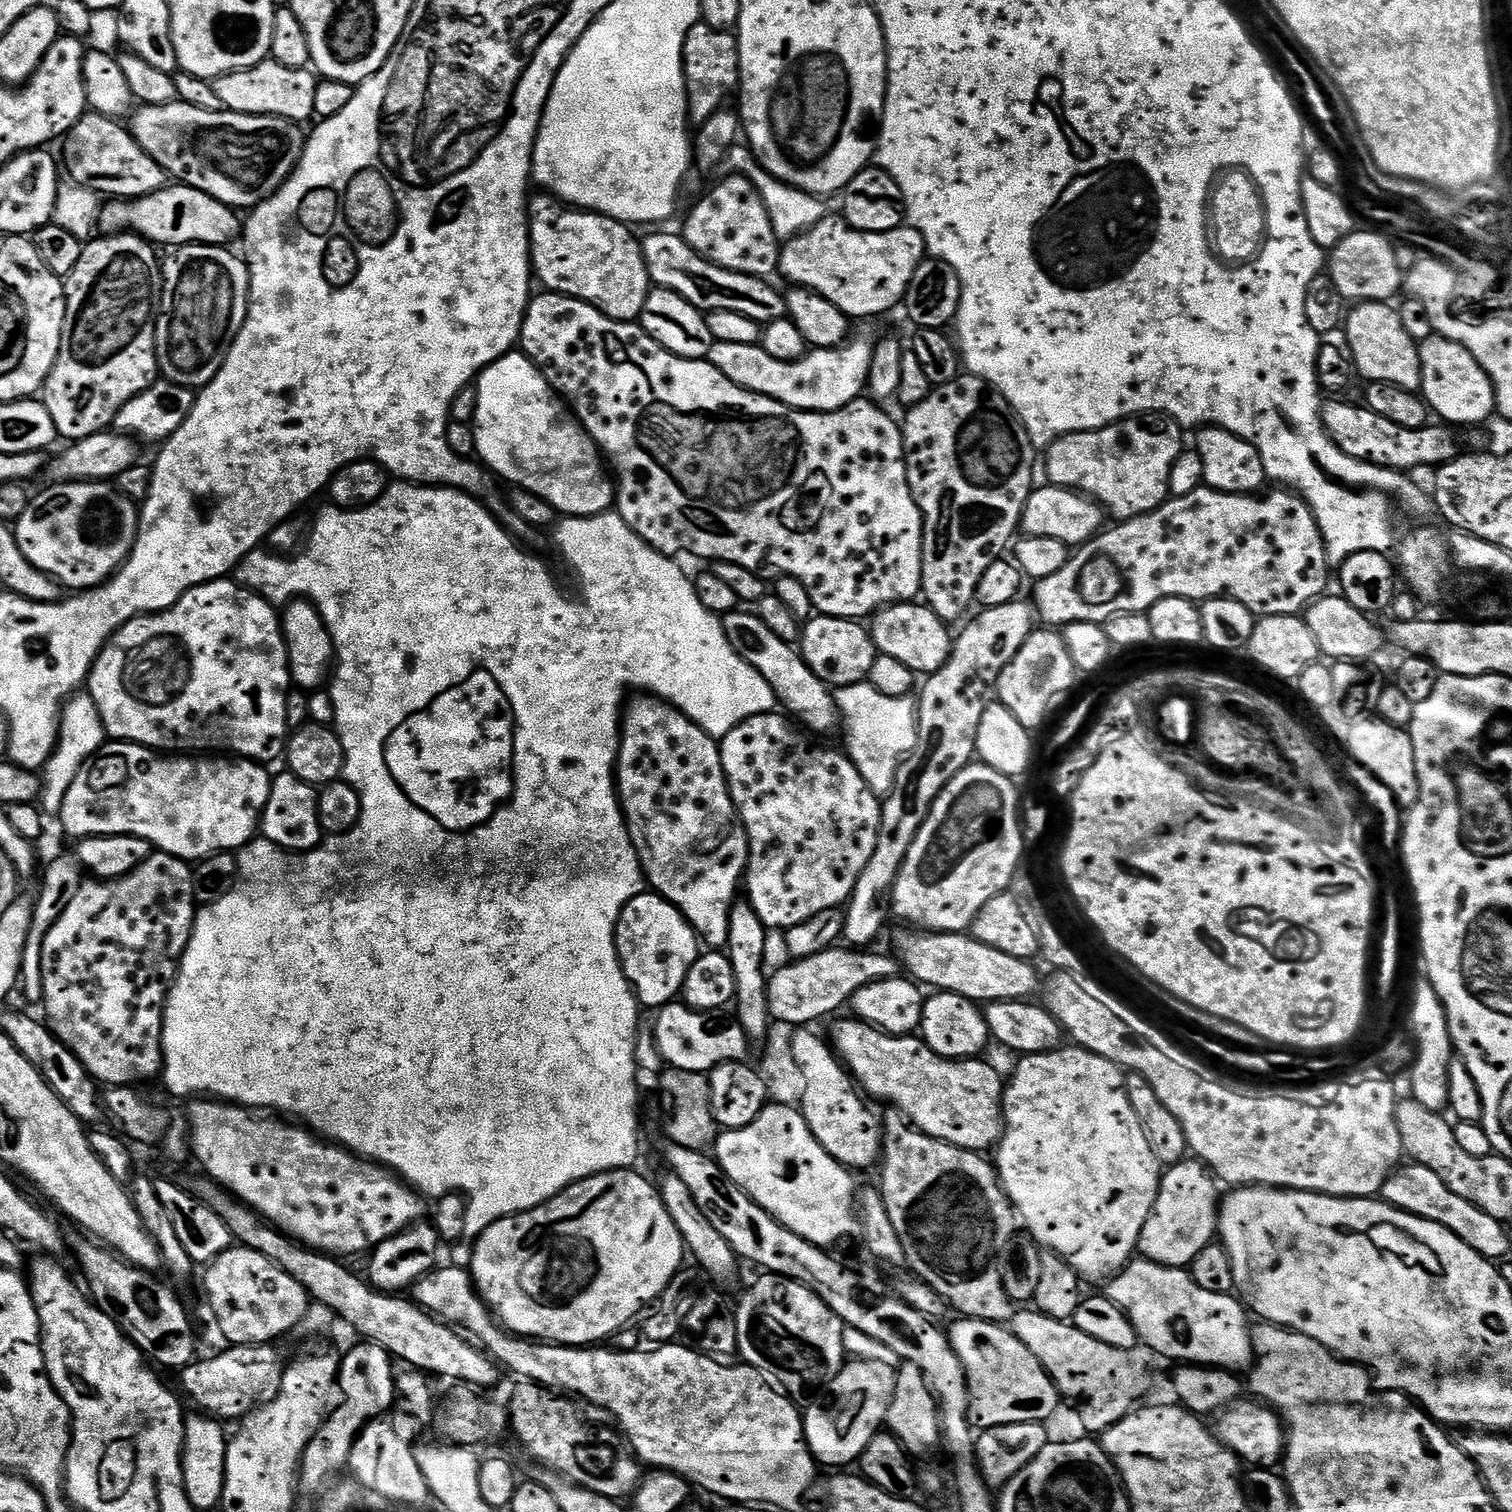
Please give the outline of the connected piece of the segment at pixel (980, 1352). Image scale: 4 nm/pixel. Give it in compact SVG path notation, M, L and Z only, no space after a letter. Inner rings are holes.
M986 1320L957 1321L947 1334L964 1367L968 1419L973 1429L1014 1422L1044 1423L1060 1405L1060 1395L1038 1358L1007 1327Z

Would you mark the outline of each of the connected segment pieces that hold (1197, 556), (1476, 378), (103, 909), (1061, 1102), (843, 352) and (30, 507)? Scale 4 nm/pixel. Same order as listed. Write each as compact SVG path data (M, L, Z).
M1201 486L1190 494L1172 496L1153 512L1113 523L1112 529L1109 527L1093 536L1087 544L1079 545L1058 574L1035 581L1034 607L1039 619L1043 623L1045 620L1048 626L1074 622L1103 625L1112 616L1131 612L1147 614L1155 604L1162 602L1162 598L1203 602L1223 596L1242 602L1242 606L1257 618L1300 616L1313 600L1329 591L1326 546L1304 497L1291 490L1272 491L1276 492L1243 496Z
M1433 334L1428 340L1423 341L1423 343L1419 345L1419 349L1419 391L1422 393L1429 409L1431 409L1435 415L1437 412L1437 414L1444 419L1441 421L1447 422L1452 426L1457 426L1456 424L1472 424L1468 426L1480 426L1492 419L1496 412L1496 395L1492 389L1492 380L1486 374L1486 370L1482 370L1482 366L1478 366L1474 354L1470 354L1470 350L1466 350L1458 342L1448 340L1445 336L1439 334Z
M157 851L130 874L119 876L116 880L96 878L91 882L93 884L84 882L81 885L74 898L70 899L70 904L66 906L45 936L41 956L42 986L44 987L42 1010L45 1012L43 1015L53 1034L80 1059L82 1066L86 1066L93 1080L104 1086L140 1086L143 1085L143 1080L152 1080L155 1076L157 1079L164 1070L164 1006L168 1002L168 990L176 981L176 971L180 969L180 960L190 942L192 923L196 921L198 911L197 905L192 905L191 896L192 884L194 888L194 872L185 861Z
M1061 1046L1053 1052L1020 1056L1017 1061L1012 1077L1007 1077L1006 1080L1004 1132L994 1149L994 1167L997 1176L1000 1177L1000 1187L1008 1195L1008 1201L1012 1203L1019 1223L1023 1227L1024 1224L1028 1227L1025 1228L1027 1235L1031 1236L1041 1249L1061 1256L1076 1271L1081 1281L1107 1282L1128 1265L1134 1253L1139 1249L1142 1226L1146 1226L1146 1218L1150 1218L1150 1210L1154 1210L1162 1175L1162 1166L1154 1158L1154 1153L1150 1151L1150 1142L1146 1142L1146 1134L1142 1134L1142 1122L1138 1122L1138 1114L1134 1114L1134 1106L1130 1106L1130 1098L1124 1089L1125 1073L1114 1062L1079 1046Z
M855 336L845 340L839 348L817 348L794 362L778 362L778 358L770 358L760 344L738 346L738 342L713 343L706 359L739 388L768 396L788 408L797 408L799 412L833 412L861 399L868 382L876 340Z
M75 480L73 484L52 484L48 486L45 492L40 492L29 499L26 510L20 515L20 519L15 521L14 531L18 546L21 548L22 554L29 560L34 568L42 571L48 577L59 582L68 590L87 590L89 588L97 588L103 584L105 580L111 580L115 576L117 570L124 565L124 561L128 559L132 552L132 546L136 541L136 531L140 529L140 514L137 505L133 501L128 500L119 490L111 483L102 480Z

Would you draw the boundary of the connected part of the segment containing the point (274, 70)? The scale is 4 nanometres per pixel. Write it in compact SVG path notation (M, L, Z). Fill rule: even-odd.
M271 58L252 68L227 72L225 76L217 76L211 81L214 94L218 94L225 110L251 116L277 116L293 122L313 119L314 90L317 83L317 77L308 68L282 66Z

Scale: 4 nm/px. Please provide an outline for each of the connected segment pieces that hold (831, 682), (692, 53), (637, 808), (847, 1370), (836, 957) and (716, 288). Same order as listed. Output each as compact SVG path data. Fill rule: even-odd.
M819 614L803 625L798 637L798 651L806 666L810 666L817 678L833 690L865 683L878 655L871 631L861 621Z
M698 22L686 34L684 43L684 81L688 95L688 118L693 125L700 125L710 114L725 107L728 91L740 82L740 45L731 31L714 30Z
M640 694L632 699L627 701L622 712L620 753L616 759L616 790L620 798L620 807L624 810L624 818L628 822L628 833L640 859L640 868L644 872L647 887L663 900L670 901L683 914L688 925L694 929L697 937L709 949L727 949L728 935L730 934L730 910L738 898L736 891L741 891L742 877L748 866L748 837L744 835L744 826L741 824L734 802L730 798L726 774L722 770L720 745L713 737L707 736L693 720L683 716L677 708L667 704L665 700L658 700L647 694Z
M863 1362L845 1363L842 1369L830 1385L832 1397L828 1404L812 1404L803 1409L804 1433L808 1439L808 1449L821 1465L824 1464L848 1464L859 1461L860 1455L866 1450L868 1443L881 1431L886 1420L886 1388L880 1385L881 1373L873 1365Z
M833 946L805 960L792 960L785 968L768 976L768 1014L773 1021L792 1026L812 1026L815 1020L847 1005L852 995L870 982L900 976L901 965L895 955L883 956L876 950L853 950L848 946Z
M664 230L649 231L652 233L642 240L648 279L655 287L677 292L682 298L686 298L686 302L705 314L714 310L734 310L734 314L746 314L746 318L762 326L785 319L784 296L776 293L768 285L767 279L738 274L734 270L722 270L702 259L684 241L683 235L671 236L668 232L660 231Z

